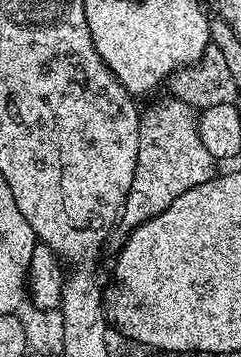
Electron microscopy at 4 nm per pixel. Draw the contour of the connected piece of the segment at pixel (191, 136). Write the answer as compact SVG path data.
M165 99L148 108L143 107L138 117L140 150L129 199L131 201L146 200L146 210L144 210L146 216L155 216L168 210L168 206L172 206L172 202L176 202L176 198L180 198L180 194L184 194L184 190L192 190L192 186L200 186L204 182L213 180L216 175L216 169L214 169L216 161L212 158L212 154L208 154L204 142L200 142L200 130L195 109L189 108L183 100Z

